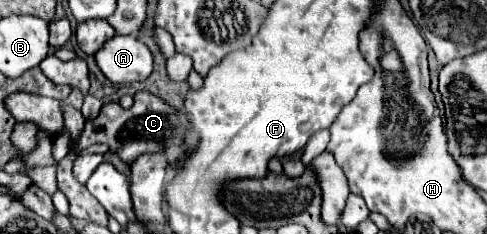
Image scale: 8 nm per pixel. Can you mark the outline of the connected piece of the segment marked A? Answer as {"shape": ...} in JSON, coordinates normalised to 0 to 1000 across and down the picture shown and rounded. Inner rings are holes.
{"shape":[[[236,145],[199,231],[199,282],[232,359],[294,350],[314,308],[310,214],[277,154]]]}

